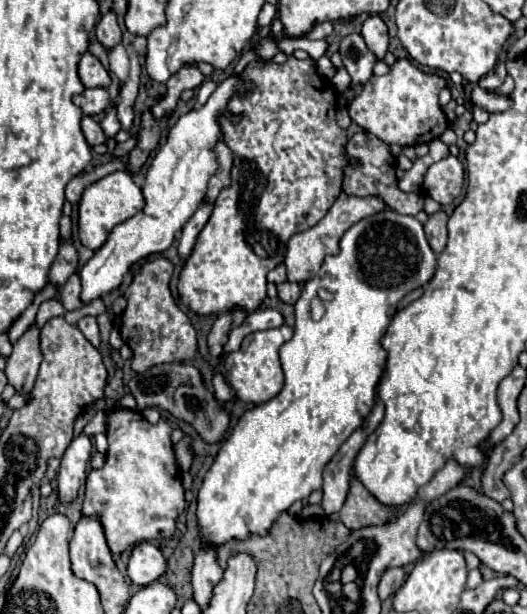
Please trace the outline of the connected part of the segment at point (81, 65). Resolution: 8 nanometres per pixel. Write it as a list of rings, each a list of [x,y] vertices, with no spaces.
[[[86,52],[78,62],[78,76],[86,88],[108,88],[110,86],[110,74],[104,70],[98,58],[94,58],[90,52]]]

